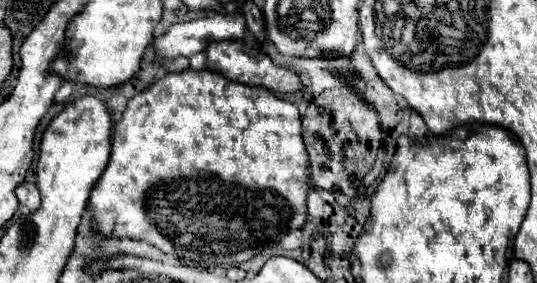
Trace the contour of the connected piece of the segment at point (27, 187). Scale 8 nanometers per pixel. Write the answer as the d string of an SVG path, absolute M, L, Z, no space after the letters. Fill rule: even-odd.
M28 181L20 183L16 187L16 195L18 195L18 201L22 205L26 205L30 211L36 211L40 207L40 193L38 193L34 183L28 183Z

